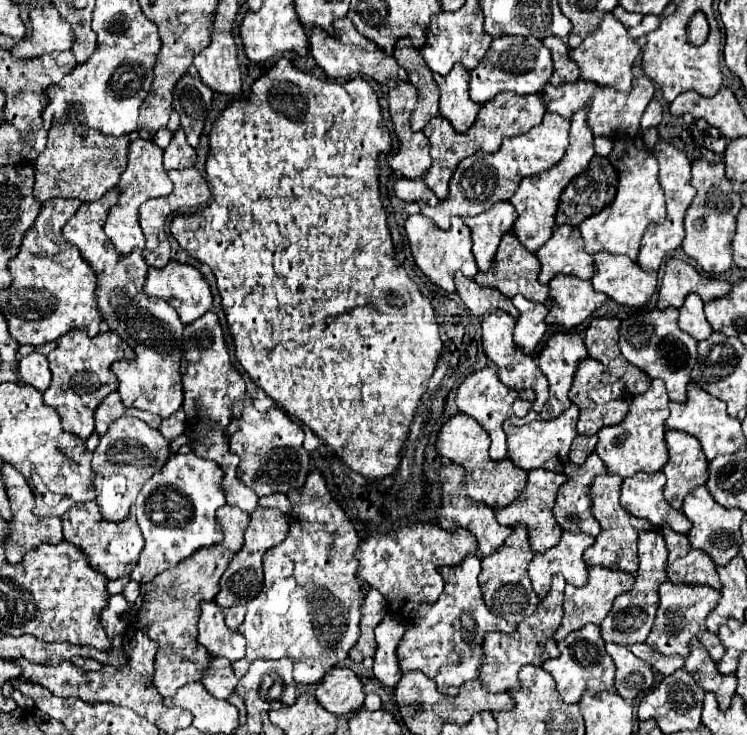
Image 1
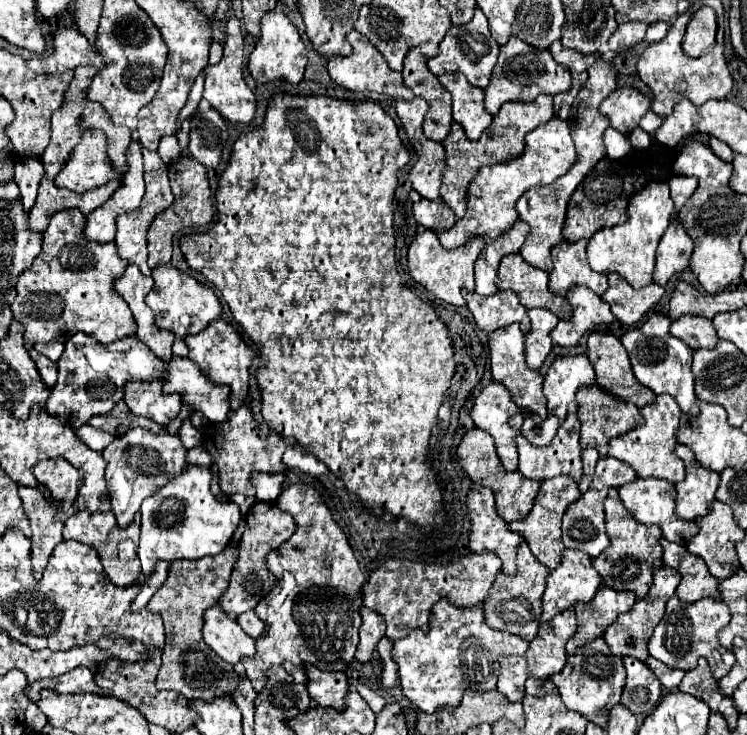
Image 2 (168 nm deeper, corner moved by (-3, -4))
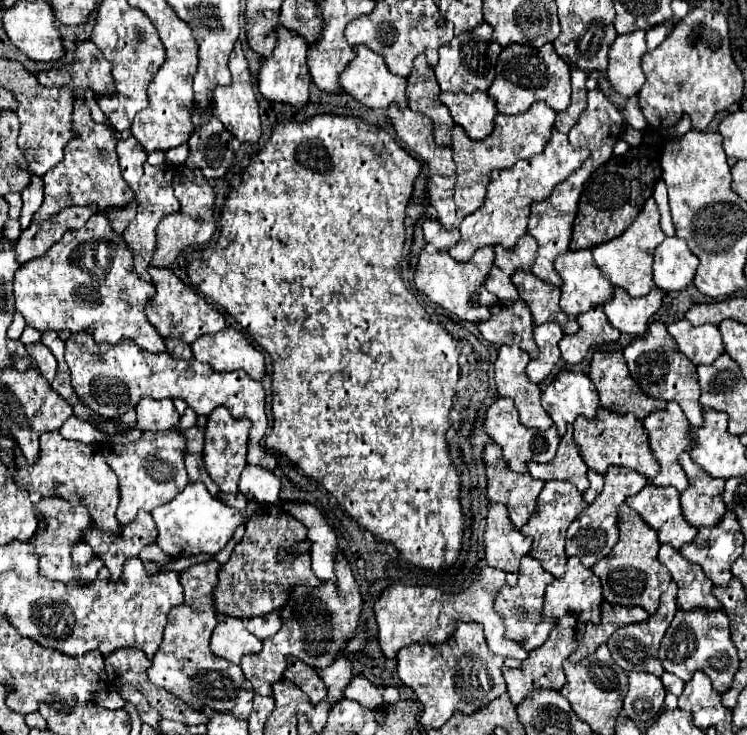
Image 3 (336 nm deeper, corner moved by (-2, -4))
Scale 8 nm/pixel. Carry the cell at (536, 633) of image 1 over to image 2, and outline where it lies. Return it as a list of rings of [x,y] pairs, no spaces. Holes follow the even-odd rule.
[[[564,610],[562,614],[554,616],[550,622],[542,624],[540,630],[538,630],[538,636],[530,642],[528,646],[528,652],[524,656],[514,656],[514,658],[502,658],[500,662],[500,676],[498,676],[498,692],[502,692],[510,702],[520,702],[524,698],[524,682],[534,676],[534,678],[550,678],[552,674],[558,674],[562,668],[564,668],[564,662],[566,662],[566,642],[576,634],[576,614],[574,610]]]

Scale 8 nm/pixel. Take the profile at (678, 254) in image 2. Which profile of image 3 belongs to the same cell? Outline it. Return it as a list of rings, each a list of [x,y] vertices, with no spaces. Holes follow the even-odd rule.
[[[673,236],[665,238],[655,248],[655,262],[653,262],[653,278],[657,288],[669,290],[683,290],[687,284],[693,282],[695,270],[699,260],[687,248],[687,242]]]

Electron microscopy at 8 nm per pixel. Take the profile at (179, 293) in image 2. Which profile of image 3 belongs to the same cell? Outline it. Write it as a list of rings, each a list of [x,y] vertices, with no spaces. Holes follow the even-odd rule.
[[[149,268],[149,274],[153,278],[153,286],[155,286],[155,296],[145,304],[145,316],[149,318],[149,322],[157,328],[157,332],[163,338],[179,338],[187,344],[191,344],[193,340],[205,336],[205,334],[215,334],[219,330],[225,328],[225,318],[223,314],[211,304],[207,302],[199,292],[195,292],[191,286],[183,284],[173,270],[169,268]]]

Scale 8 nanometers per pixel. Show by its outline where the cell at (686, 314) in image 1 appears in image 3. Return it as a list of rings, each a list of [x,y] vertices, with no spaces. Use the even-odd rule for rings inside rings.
[[[679,320],[669,324],[667,330],[693,364],[711,364],[725,352],[717,326],[693,326],[687,320]]]

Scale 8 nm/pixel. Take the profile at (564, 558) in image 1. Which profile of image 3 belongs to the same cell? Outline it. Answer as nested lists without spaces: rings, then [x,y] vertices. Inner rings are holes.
[[[569,558],[567,560],[567,568],[565,574],[557,580],[553,580],[547,586],[545,592],[545,606],[543,606],[543,618],[561,618],[565,614],[573,614],[579,622],[599,622],[601,616],[601,582],[599,578],[585,566],[581,566],[581,562],[577,562],[577,558]]]

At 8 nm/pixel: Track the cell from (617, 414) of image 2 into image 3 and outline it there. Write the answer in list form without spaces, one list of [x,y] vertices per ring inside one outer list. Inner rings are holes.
[[[599,406],[595,418],[577,418],[573,428],[575,428],[575,440],[577,440],[583,462],[589,468],[597,470],[599,474],[605,474],[607,466],[611,466],[611,464],[633,468],[633,470],[645,474],[647,478],[657,474],[659,466],[649,450],[645,426],[633,414],[613,414],[611,410]]]

